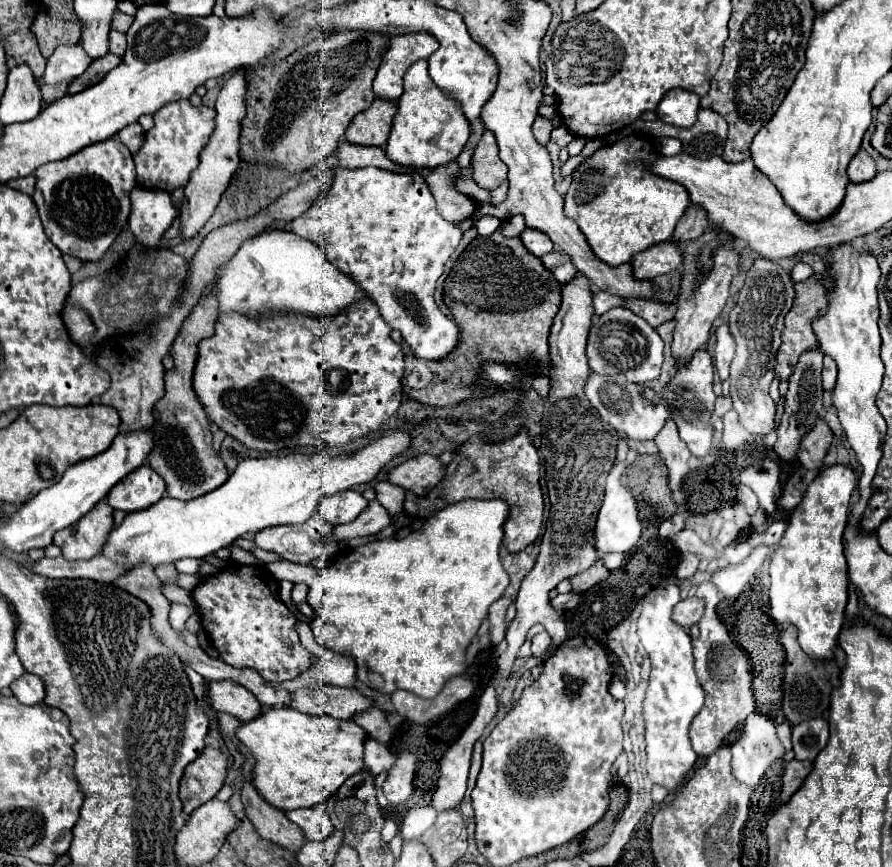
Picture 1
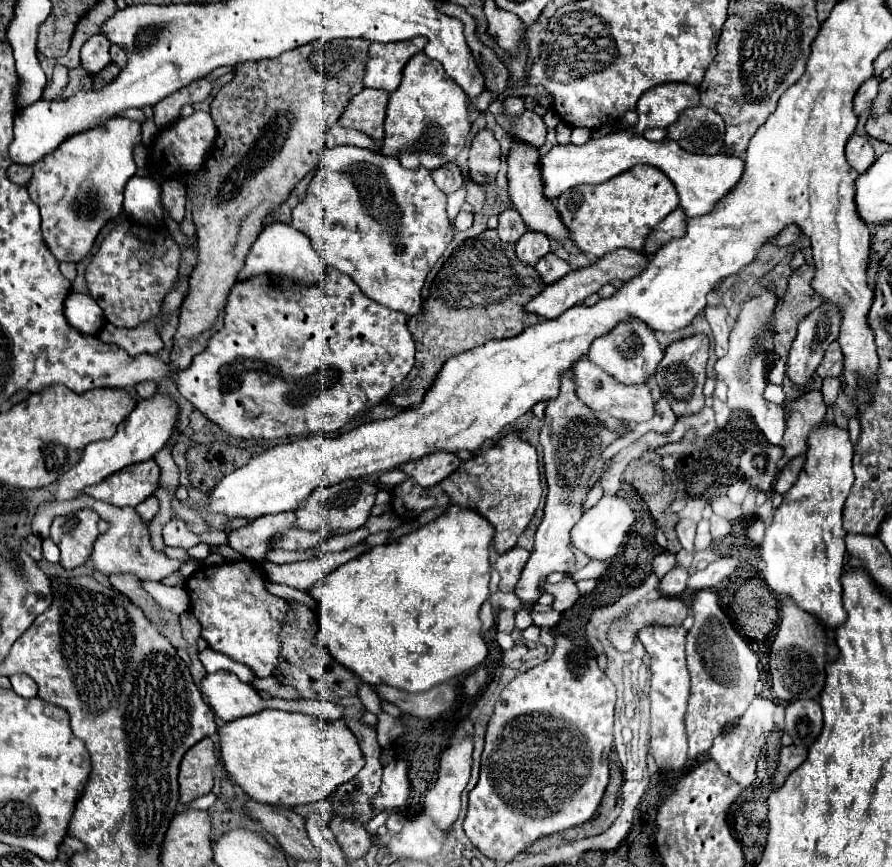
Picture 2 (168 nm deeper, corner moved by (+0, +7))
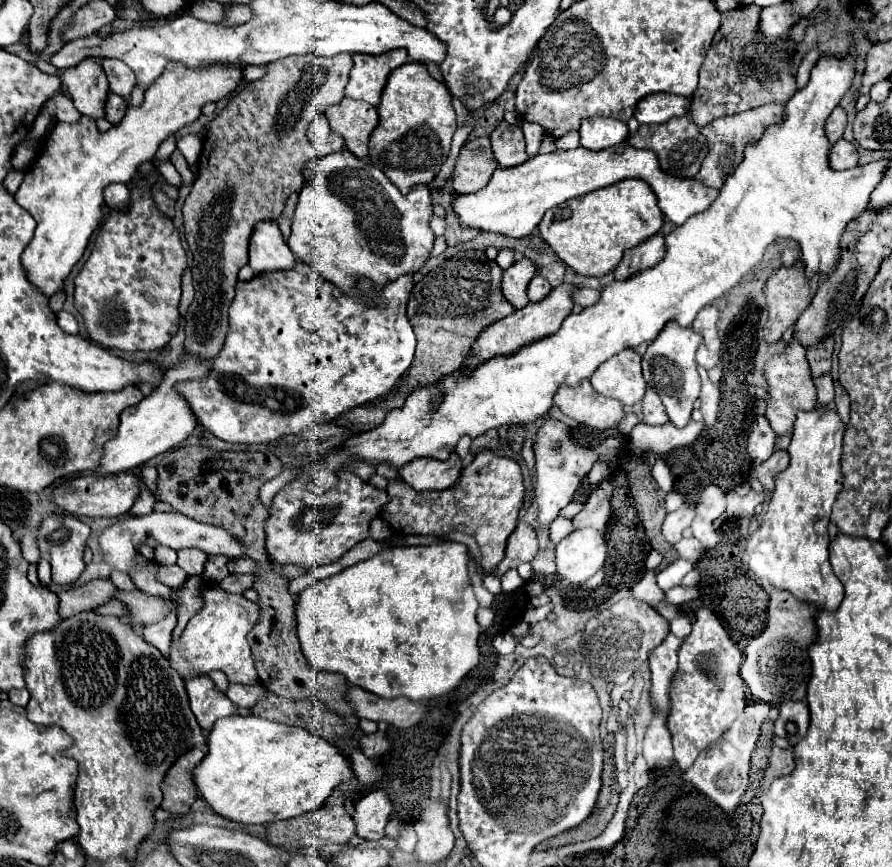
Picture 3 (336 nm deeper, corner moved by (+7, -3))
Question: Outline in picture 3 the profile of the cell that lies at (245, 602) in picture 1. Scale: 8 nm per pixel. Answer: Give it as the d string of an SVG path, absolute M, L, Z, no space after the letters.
M214 583L204 585L202 599L204 599L202 609L196 615L192 615L180 641L172 643L172 653L170 653L172 667L184 679L188 679L190 675L192 677L206 675L208 671L220 669L228 675L230 683L244 683L244 685L258 683L258 673L246 639L248 631L258 621L258 613L260 613L258 605L248 601L242 593L220 591L220 587Z

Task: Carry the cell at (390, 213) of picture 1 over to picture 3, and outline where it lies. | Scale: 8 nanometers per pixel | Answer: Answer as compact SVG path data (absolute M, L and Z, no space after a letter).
M348 149L312 159L304 173L308 183L300 191L292 233L288 239L288 245L298 259L310 263L318 273L324 275L324 279L352 297L358 297L356 283L360 279L368 279L374 287L360 295L366 303L374 303L374 297L378 297L388 283L402 275L414 275L424 267L434 243L434 231L430 229L430 219L434 217L432 195L426 185L416 185L408 195L402 195L378 167L374 167L370 161L358 159Z

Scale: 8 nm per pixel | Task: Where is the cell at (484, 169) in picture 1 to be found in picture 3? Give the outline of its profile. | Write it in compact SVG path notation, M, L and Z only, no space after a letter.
M488 137L466 141L452 171L452 187L456 193L474 193L488 185L492 173L498 169Z

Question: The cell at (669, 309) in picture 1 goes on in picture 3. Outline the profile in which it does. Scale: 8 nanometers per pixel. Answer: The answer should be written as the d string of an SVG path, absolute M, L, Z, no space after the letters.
M580 289L574 293L574 301L582 307L594 305L598 299L600 299L600 291L596 291L596 289Z

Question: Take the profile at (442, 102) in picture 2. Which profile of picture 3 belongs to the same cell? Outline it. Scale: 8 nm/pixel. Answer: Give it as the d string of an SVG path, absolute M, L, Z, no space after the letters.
M410 61L390 73L390 79L382 93L382 103L378 105L380 123L370 137L370 161L380 167L388 179L406 195L416 183L428 185L440 173L444 161L450 153L452 135L456 131L456 113L452 107L452 95L442 81L436 81L424 63Z

